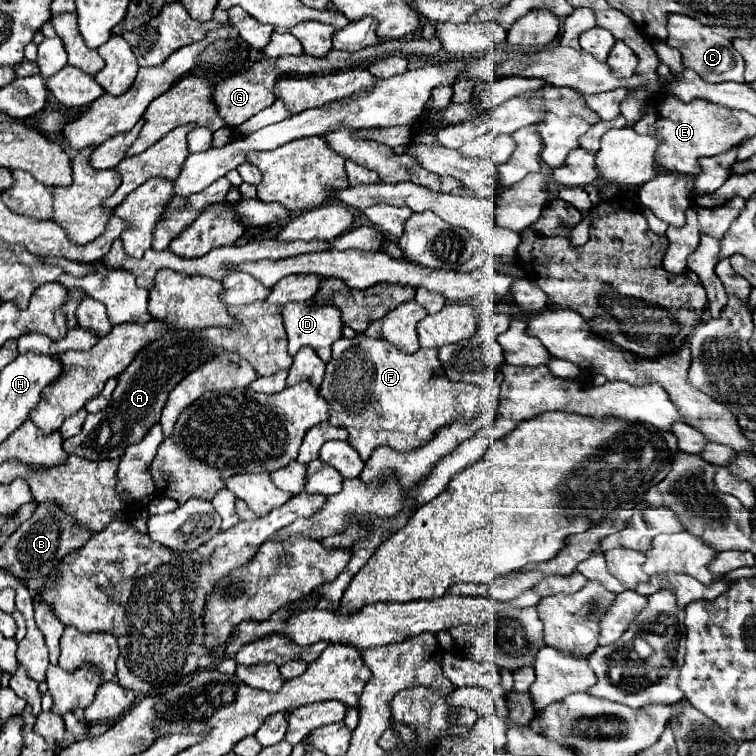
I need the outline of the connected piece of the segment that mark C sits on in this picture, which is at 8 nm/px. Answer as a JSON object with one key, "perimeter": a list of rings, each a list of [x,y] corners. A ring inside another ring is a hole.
{"perimeter":[[[683,14],[669,16],[667,30],[669,30],[667,44],[681,52],[685,68],[695,70],[707,82],[729,82],[729,80],[743,82],[745,64],[741,60],[741,54],[737,50],[733,50],[729,38],[715,34],[711,30],[711,26],[705,26],[699,20],[693,20],[693,18],[683,16]]]}

